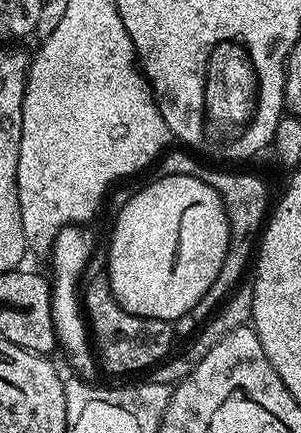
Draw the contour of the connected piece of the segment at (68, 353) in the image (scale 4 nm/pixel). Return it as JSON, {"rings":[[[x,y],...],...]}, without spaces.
{"rings":[[[67,224],[61,229],[57,237],[54,239],[54,245],[51,247],[49,252],[49,260],[51,259],[51,273],[50,275],[50,285],[51,285],[51,295],[50,295],[50,313],[51,319],[53,319],[53,327],[55,333],[56,348],[58,354],[61,353],[66,365],[85,381],[94,380],[96,373],[99,373],[98,362],[94,356],[94,350],[90,342],[90,332],[87,329],[86,318],[82,310],[82,300],[81,300],[81,282],[83,276],[81,277],[92,253],[93,253],[93,235],[89,231],[90,228],[80,224]]]}

